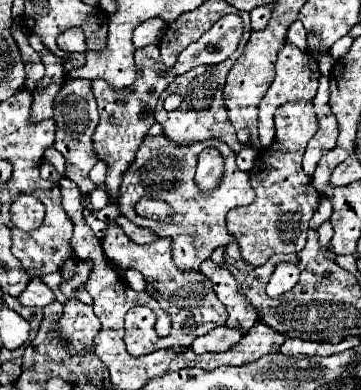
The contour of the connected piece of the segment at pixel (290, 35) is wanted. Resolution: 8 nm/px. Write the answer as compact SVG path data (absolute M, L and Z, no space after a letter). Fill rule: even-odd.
M299 21L291 23L291 27L287 31L287 41L297 45L301 51L307 51L307 35L305 35L305 29L303 29L303 25Z

